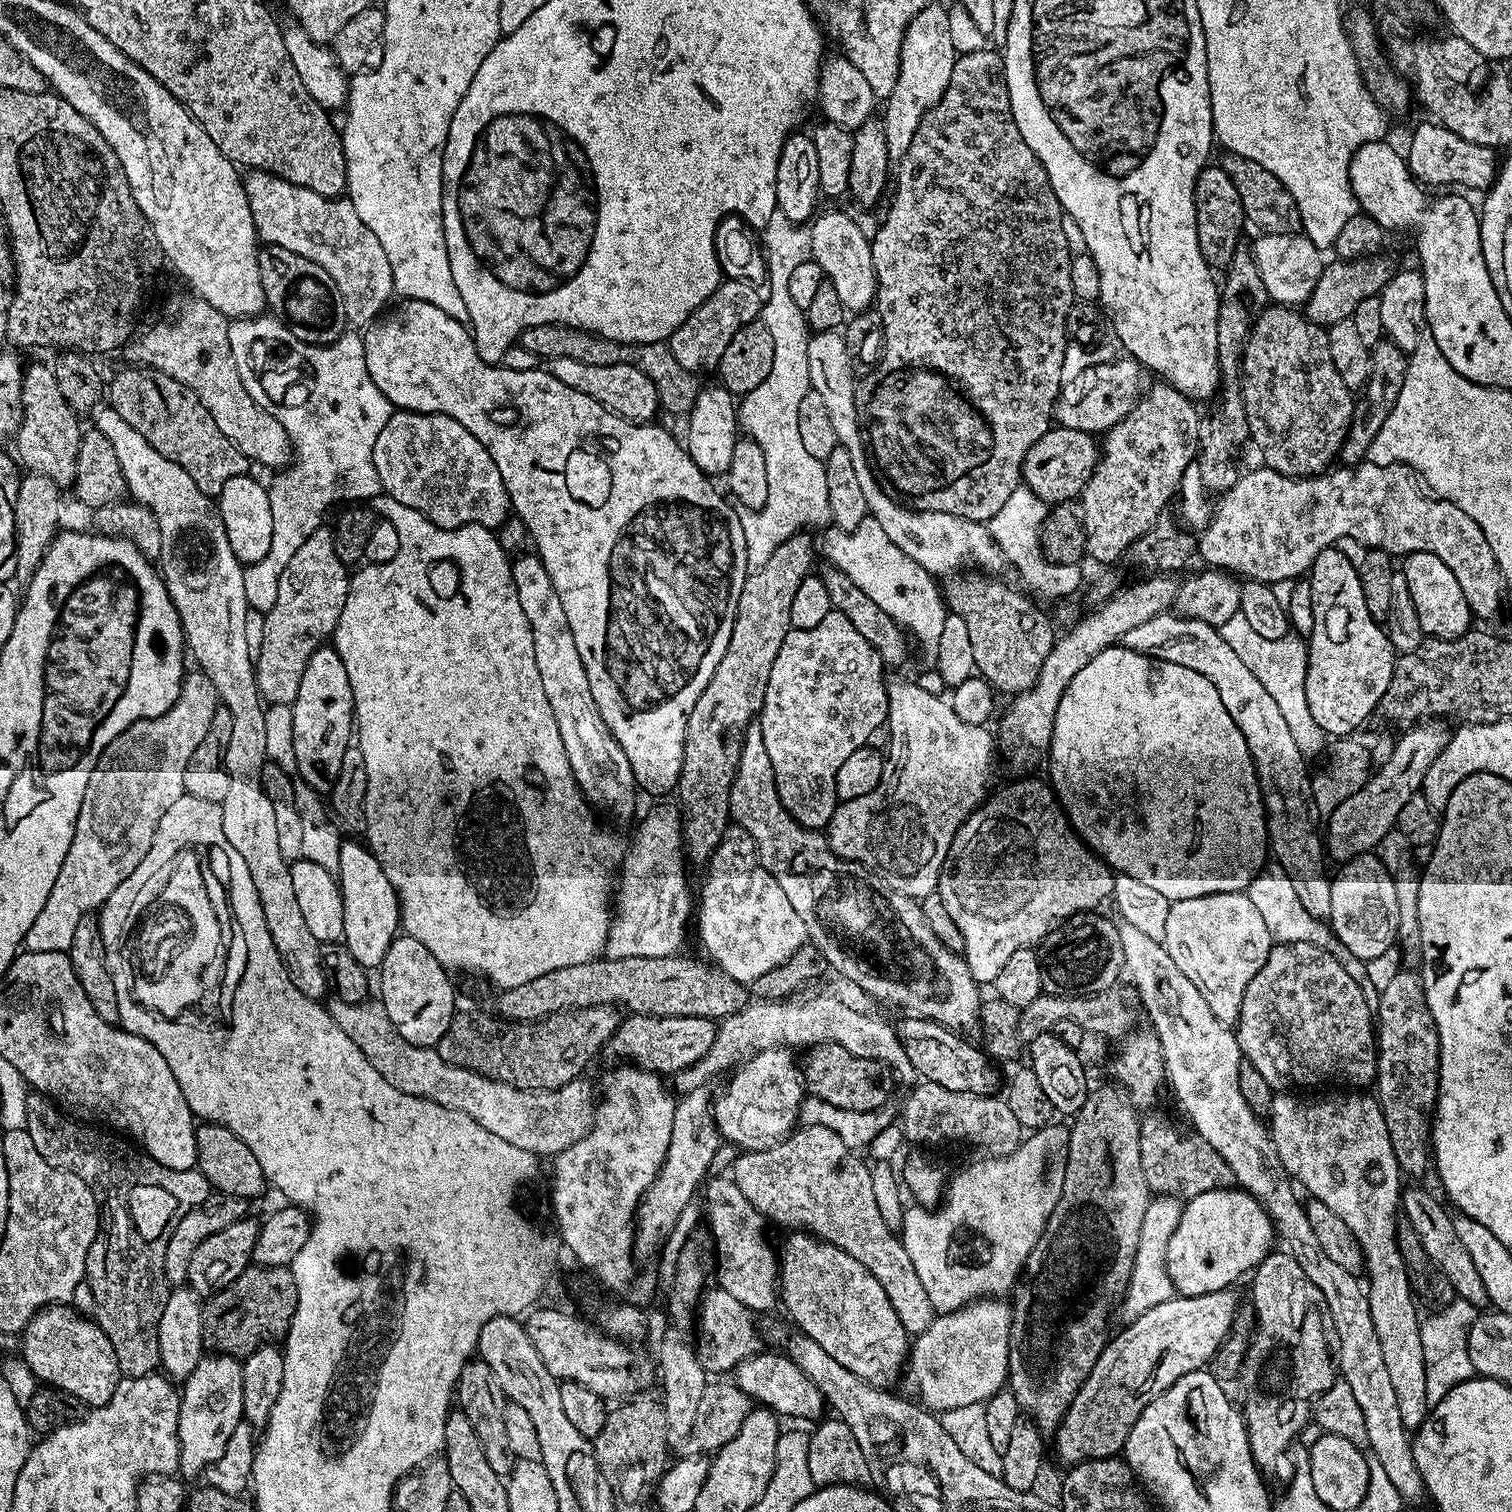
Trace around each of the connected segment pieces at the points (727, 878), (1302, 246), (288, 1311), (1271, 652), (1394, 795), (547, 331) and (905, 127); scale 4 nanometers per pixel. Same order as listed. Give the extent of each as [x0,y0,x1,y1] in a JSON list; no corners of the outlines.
[[698,831,809,986],[1251,234,1326,306],[202,1266,298,1356],[1219,612,1326,758],[1326,718,1453,862],[519,324,702,417],[882,2,956,162]]

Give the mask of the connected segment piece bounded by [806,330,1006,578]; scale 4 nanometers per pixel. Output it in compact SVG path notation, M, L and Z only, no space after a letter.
M836 330L812 332L806 346L806 362L810 366L808 383L811 391L823 398L839 447L846 449L850 453L850 462L854 462L854 474L858 477L862 495L866 497L869 517L876 520L878 526L882 526L882 531L890 537L890 542L894 542L894 546L898 546L902 554L914 558L914 562L918 562L918 566L922 566L922 570L926 570L934 578L951 577L959 573L956 571L963 564L973 564L976 567L973 569L984 574L1000 574L1006 568L1006 561L1002 550L992 539L987 523L967 520L954 514L917 512L903 503L895 504L884 493L885 485L876 481L877 473L870 463L870 452L866 447L866 432L860 423L858 373L850 362L843 335Z

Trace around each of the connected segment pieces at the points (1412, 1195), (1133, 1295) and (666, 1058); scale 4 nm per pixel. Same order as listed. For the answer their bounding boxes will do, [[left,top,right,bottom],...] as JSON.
[[1402,1187,1489,1310],[1118,1196,1182,1322],[610,1014,716,1074]]

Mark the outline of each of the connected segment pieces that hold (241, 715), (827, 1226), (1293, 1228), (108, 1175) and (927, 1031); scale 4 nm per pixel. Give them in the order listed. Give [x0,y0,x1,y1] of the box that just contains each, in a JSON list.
[[95,407,330,1001],[730,1124,938,1334],[1116,920,1425,1501],[26,1091,210,1323],[895,1016,1002,1096]]

